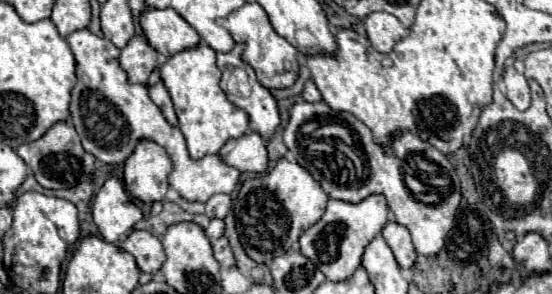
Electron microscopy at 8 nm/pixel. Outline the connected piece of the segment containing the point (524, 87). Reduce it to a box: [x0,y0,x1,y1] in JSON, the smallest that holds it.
[504,65,530,111]

